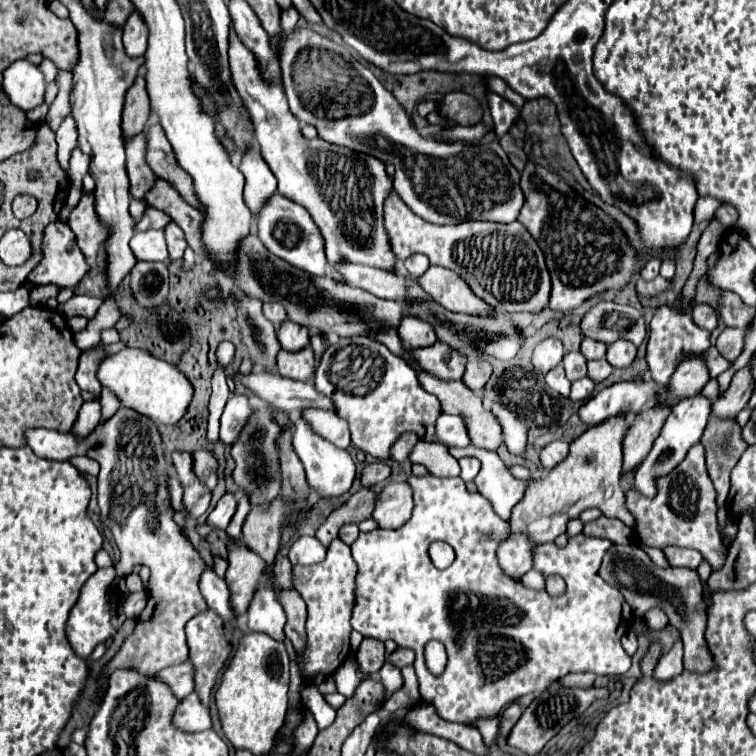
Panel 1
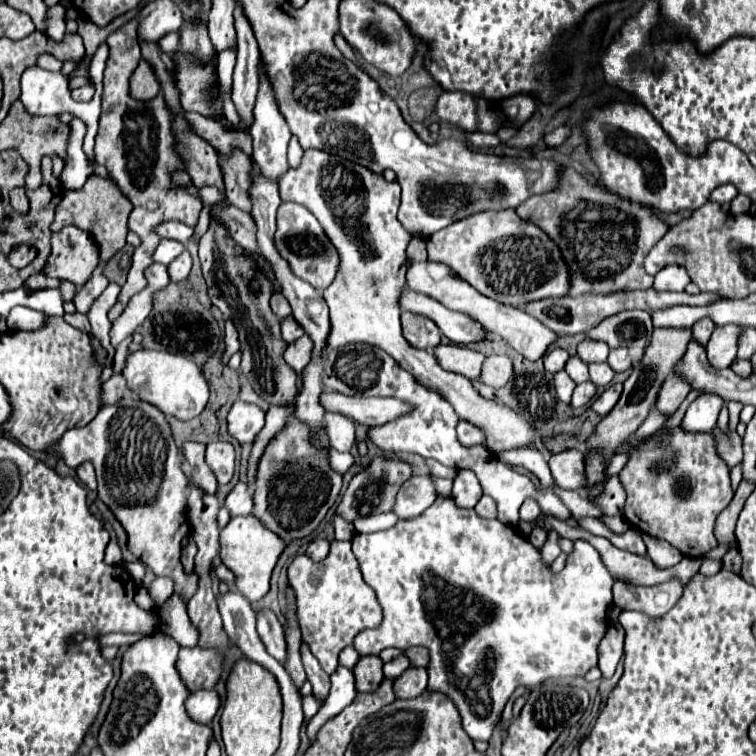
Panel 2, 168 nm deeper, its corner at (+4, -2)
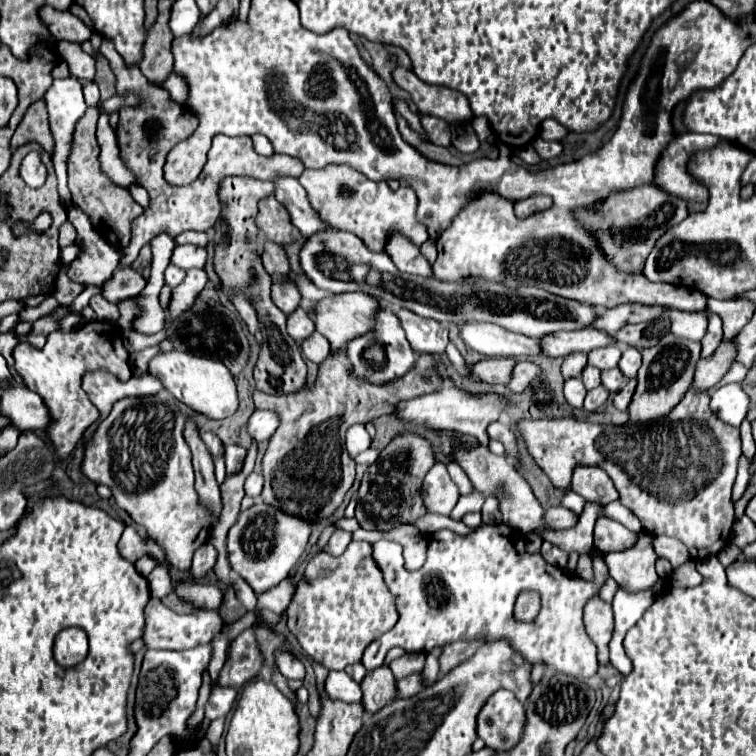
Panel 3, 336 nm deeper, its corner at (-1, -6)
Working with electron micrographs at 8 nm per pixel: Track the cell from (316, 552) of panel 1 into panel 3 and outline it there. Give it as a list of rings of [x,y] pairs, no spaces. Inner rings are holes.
[[[337,530],[337,532],[329,538],[329,542],[325,544],[323,552],[331,554],[331,556],[339,556],[341,552],[345,552],[345,548],[347,548],[347,544],[349,544],[349,542],[351,542],[351,532]]]

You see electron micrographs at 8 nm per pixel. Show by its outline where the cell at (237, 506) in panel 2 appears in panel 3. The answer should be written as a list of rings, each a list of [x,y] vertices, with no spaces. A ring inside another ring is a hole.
[[[251,474],[251,476],[245,480],[245,496],[257,498],[257,496],[261,494],[261,488],[263,488],[263,478],[261,478],[261,474]]]

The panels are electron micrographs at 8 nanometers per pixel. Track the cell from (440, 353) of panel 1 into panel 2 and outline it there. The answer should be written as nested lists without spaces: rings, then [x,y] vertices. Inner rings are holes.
[[[440,344],[436,346],[436,358],[440,362],[440,366],[444,366],[446,370],[458,372],[470,380],[480,376],[482,364],[484,364],[484,354],[458,346],[458,344]]]

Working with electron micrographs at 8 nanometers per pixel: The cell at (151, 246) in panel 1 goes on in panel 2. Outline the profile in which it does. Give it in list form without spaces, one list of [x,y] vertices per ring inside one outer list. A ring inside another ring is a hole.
[[[162,240],[154,252],[154,262],[160,262],[160,264],[170,264],[172,260],[176,260],[182,252],[184,252],[184,244],[182,242],[176,242],[176,240]]]

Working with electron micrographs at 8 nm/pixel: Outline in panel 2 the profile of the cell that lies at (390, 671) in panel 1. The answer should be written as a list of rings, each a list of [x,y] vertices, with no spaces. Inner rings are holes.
[[[400,654],[398,658],[394,658],[394,660],[390,660],[390,662],[384,664],[384,676],[390,678],[390,680],[396,680],[408,668],[410,668],[410,662],[408,662],[406,654]]]

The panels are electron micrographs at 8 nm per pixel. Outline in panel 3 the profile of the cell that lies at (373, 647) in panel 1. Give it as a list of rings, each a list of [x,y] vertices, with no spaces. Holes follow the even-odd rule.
[[[379,666],[371,672],[367,672],[367,676],[361,682],[361,692],[363,692],[363,708],[365,712],[377,712],[381,706],[385,706],[387,702],[391,702],[397,694],[395,688],[395,678],[389,670],[389,666]]]

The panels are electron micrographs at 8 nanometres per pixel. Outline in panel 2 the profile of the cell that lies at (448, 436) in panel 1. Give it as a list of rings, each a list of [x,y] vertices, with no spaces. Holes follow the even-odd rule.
[[[460,420],[458,424],[458,438],[464,446],[474,446],[474,444],[484,444],[484,430],[478,426],[468,424],[466,420]]]

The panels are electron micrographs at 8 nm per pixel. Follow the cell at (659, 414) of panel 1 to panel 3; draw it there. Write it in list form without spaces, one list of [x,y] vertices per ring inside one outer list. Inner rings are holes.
[[[733,342],[721,344],[709,358],[699,358],[691,390],[705,392],[713,388],[727,374],[731,364],[733,364]]]

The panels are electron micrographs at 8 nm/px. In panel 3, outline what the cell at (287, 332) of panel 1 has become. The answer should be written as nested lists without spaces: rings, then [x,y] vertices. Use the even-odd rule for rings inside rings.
[[[297,308],[289,318],[287,318],[287,332],[295,342],[303,342],[315,332],[313,320],[305,314],[305,310]]]

